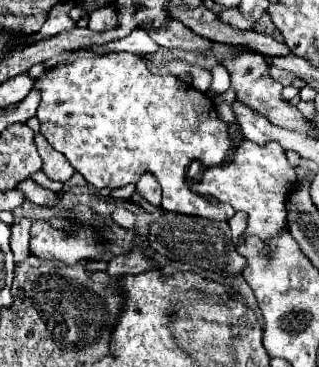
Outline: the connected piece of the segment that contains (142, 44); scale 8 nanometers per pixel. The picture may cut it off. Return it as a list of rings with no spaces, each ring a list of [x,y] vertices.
[[[134,29],[128,37],[110,41],[106,45],[94,45],[94,49],[86,49],[90,53],[110,53],[110,51],[126,51],[126,53],[134,53],[134,55],[150,55],[158,49],[158,45],[148,37],[148,33],[144,29]]]

